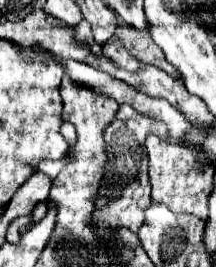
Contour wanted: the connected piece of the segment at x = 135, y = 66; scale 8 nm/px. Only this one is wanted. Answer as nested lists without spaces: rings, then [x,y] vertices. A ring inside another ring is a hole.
[[[111,37],[105,45],[103,45],[103,55],[107,59],[111,59],[113,63],[117,63],[117,67],[129,71],[129,73],[137,73],[139,71],[139,61],[135,61],[123,47],[123,41]]]

